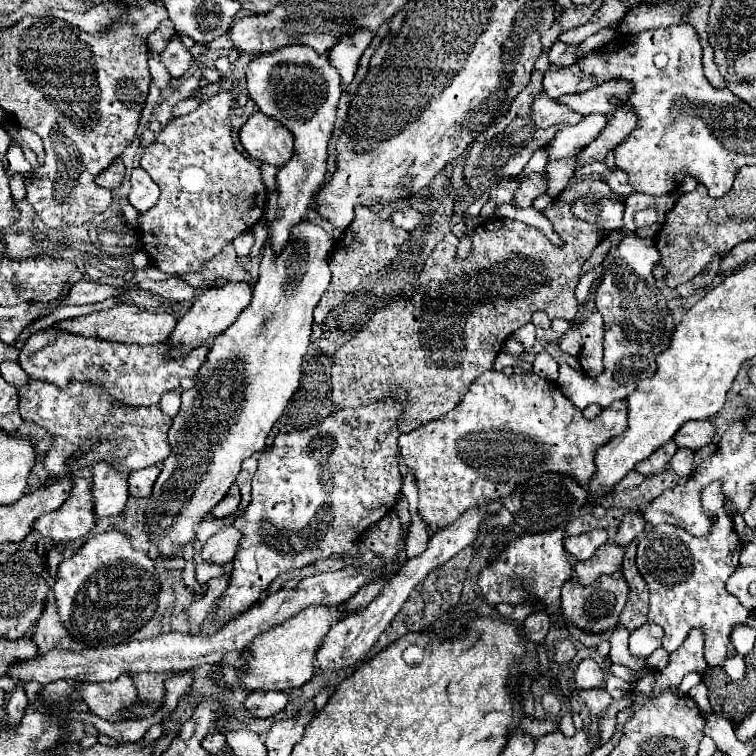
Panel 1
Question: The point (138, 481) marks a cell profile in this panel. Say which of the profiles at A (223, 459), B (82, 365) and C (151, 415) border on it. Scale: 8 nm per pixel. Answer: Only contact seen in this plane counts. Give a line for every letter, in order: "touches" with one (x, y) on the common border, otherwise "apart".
A: touches (158, 475)
B: apart
C: touches (145, 467)

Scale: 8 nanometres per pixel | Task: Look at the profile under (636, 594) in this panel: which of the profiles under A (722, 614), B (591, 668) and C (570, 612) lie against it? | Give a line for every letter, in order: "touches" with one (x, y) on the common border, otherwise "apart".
A: touches (644, 580)
B: apart
C: touches (627, 596)

